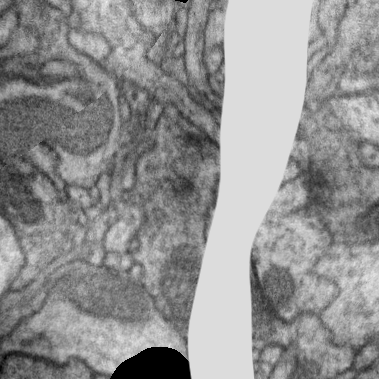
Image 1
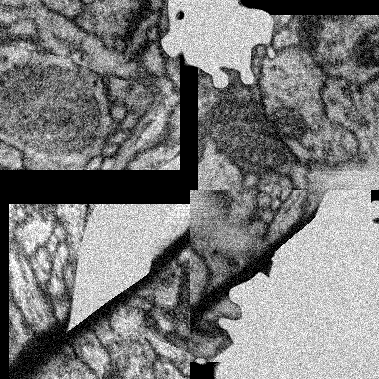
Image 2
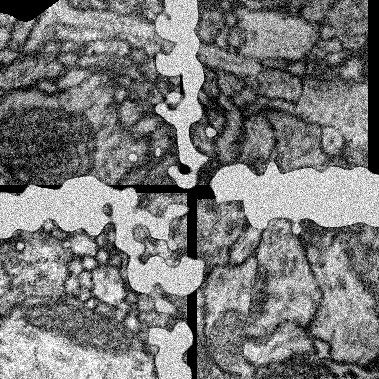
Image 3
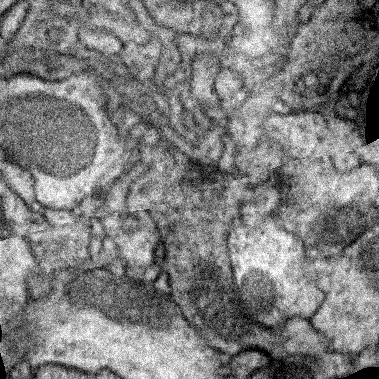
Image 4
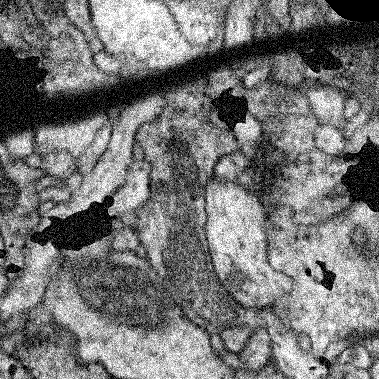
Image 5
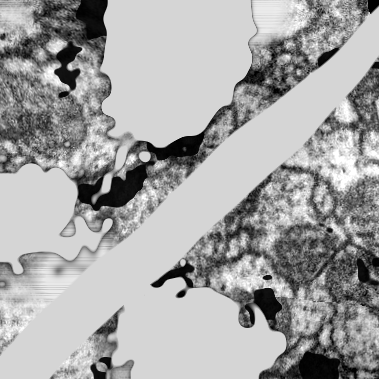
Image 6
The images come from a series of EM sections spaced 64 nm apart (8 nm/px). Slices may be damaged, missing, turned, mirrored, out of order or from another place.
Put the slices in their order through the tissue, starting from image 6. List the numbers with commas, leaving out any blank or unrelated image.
6, 3, 4, 1, 2, 5

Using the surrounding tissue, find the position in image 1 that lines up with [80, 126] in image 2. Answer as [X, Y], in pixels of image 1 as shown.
[97, 123]

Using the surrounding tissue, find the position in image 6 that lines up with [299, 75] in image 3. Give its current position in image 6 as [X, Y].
[279, 52]

